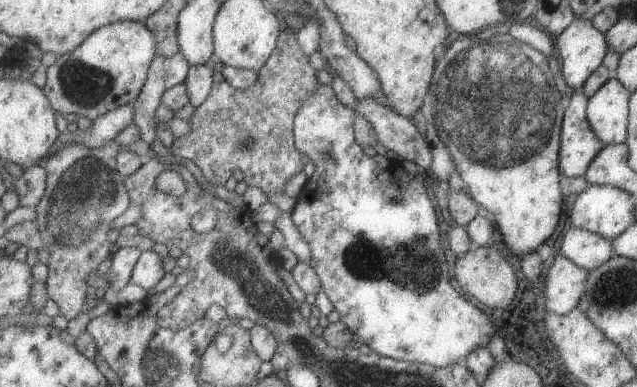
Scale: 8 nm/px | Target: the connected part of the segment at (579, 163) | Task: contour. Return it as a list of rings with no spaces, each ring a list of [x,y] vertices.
[[[572,91],[563,112],[558,168],[560,174],[569,178],[584,175],[590,161],[605,145],[591,130],[585,117],[587,99],[582,91]]]

